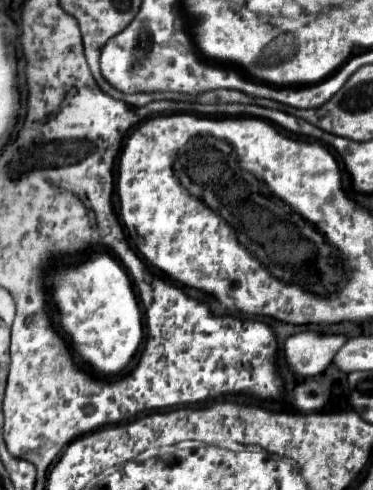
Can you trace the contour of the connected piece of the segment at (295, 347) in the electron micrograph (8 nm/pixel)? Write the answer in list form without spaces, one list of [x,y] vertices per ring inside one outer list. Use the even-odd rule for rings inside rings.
[[[299,332],[287,338],[283,344],[283,352],[291,370],[299,376],[315,376],[321,374],[335,358],[337,350],[349,338],[339,334],[321,334],[321,332]]]

